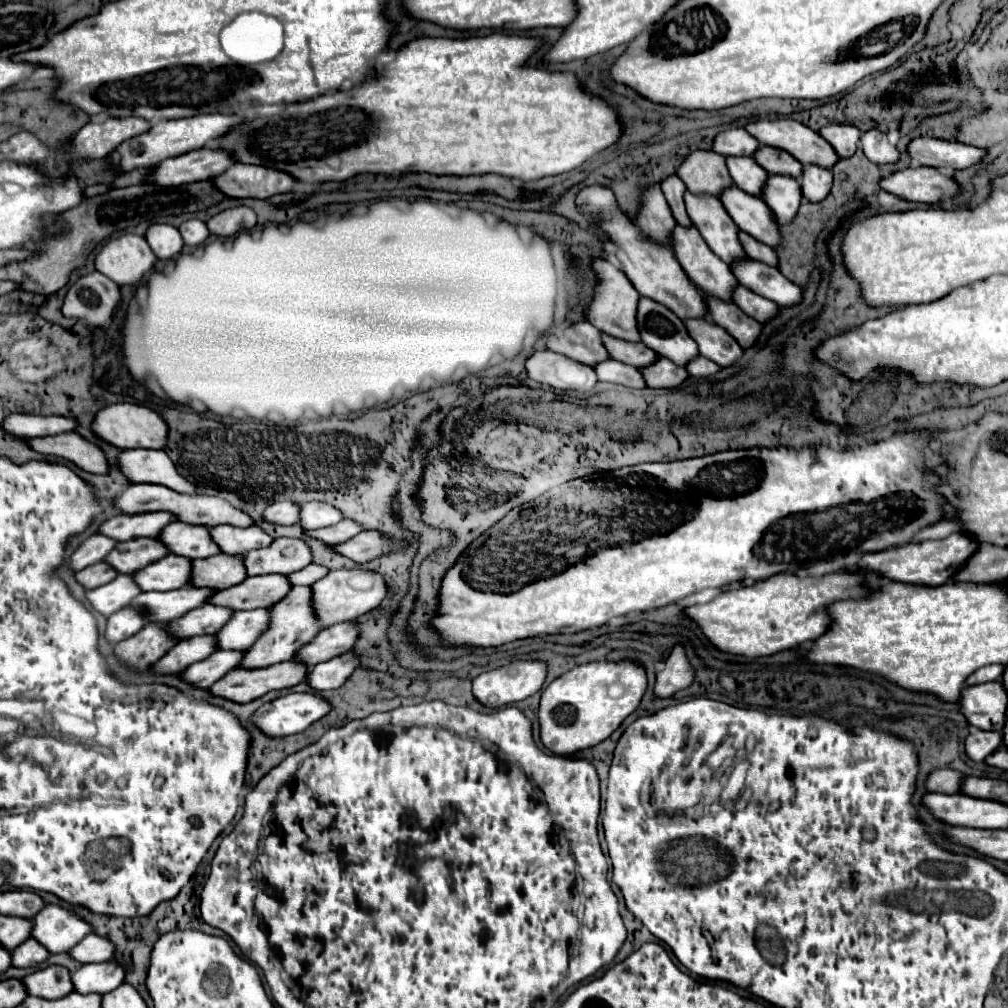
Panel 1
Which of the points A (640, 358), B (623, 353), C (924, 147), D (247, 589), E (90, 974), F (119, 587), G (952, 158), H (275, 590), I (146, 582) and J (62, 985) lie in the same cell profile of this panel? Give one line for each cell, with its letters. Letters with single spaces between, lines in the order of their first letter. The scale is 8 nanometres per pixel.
A B
C G
D H
E
F
I
J

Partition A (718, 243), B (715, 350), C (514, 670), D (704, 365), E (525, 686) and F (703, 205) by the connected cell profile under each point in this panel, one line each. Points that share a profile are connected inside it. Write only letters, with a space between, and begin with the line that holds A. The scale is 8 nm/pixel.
A F
B
C E
D

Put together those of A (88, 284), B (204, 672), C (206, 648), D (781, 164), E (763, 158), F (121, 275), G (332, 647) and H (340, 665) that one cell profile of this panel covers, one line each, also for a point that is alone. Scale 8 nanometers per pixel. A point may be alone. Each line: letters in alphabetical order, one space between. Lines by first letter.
A
B
C
D E
F
G
H

